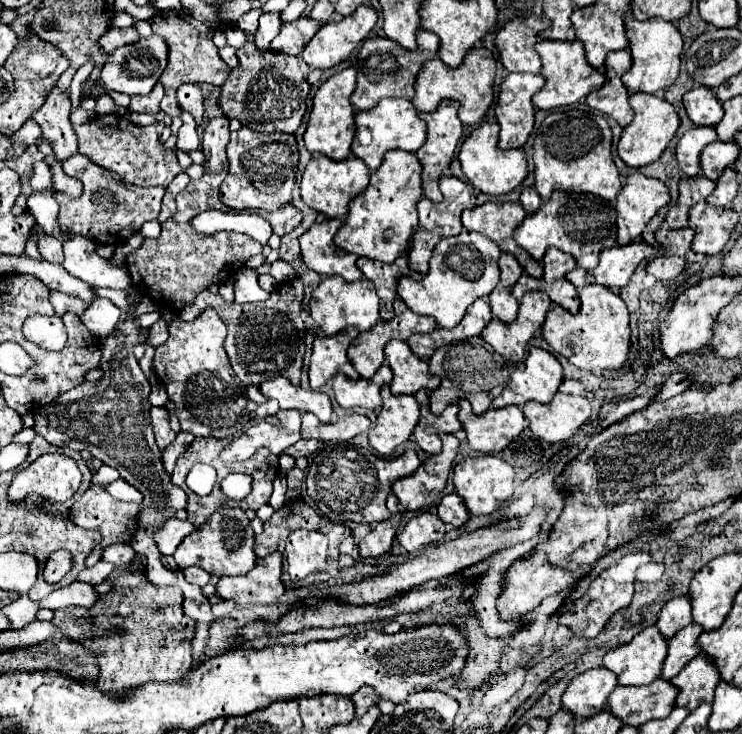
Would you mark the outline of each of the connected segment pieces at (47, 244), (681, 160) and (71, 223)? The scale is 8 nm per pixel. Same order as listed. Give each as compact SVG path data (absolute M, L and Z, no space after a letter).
M46 235L38 241L38 251L42 253L42 257L50 263L62 263L64 261L64 251L62 251L62 241L52 237L52 235Z
M692 127L680 137L676 145L676 161L684 175L696 177L700 173L700 153L712 141L716 141L714 127Z
M76 153L76 157L70 157L64 163L64 173L76 177L84 185L82 195L78 199L72 199L62 191L54 195L60 205L58 227L64 235L82 235L100 245L120 245L128 237L138 233L146 221L154 221L160 213L164 187L124 185L124 181L118 181L116 173L102 169L100 165L88 161L88 157L80 153Z

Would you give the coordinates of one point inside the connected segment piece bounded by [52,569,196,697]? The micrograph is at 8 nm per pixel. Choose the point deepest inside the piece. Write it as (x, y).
(155, 646)

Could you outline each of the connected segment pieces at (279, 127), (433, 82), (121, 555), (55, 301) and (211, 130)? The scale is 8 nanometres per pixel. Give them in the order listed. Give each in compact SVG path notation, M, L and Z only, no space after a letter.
M252 41L246 47L238 49L240 65L230 71L230 77L220 87L220 109L228 119L238 119L244 127L254 131L284 131L296 133L304 113L306 113L306 95L310 91L306 75L310 67L302 57L288 57L286 53L264 51L258 53Z
M474 45L462 59L462 65L458 67L448 67L444 65L438 57L434 57L432 61L426 61L424 67L418 71L416 75L416 83L414 83L414 97L412 97L412 105L422 111L428 113L432 109L436 109L436 105L442 99L452 99L460 103L458 109L458 117L464 125L478 125L478 121L484 117L484 113L488 111L488 107L494 101L494 75L496 75L496 61L494 55L482 47L482 45Z
M110 545L108 549L104 549L102 559L114 563L116 567L124 567L134 559L134 549L130 545Z
M50 291L50 303L58 315L62 315L66 311L82 315L88 309L88 305L84 305L84 301L78 301L78 297L68 297L66 293L60 293L60 291Z
M226 117L210 119L204 137L202 137L202 151L204 151L204 169L228 169L226 159L226 145L230 141L230 129Z

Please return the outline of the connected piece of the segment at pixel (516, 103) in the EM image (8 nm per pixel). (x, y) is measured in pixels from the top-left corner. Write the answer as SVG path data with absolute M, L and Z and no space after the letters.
M510 73L504 83L500 85L498 93L498 103L494 107L496 121L500 125L500 149L518 149L526 143L528 135L532 133L534 125L534 105L532 105L532 95L538 93L544 87L544 77L540 73Z

